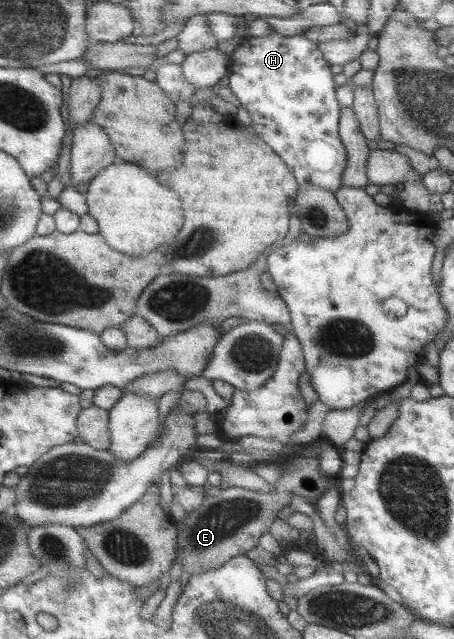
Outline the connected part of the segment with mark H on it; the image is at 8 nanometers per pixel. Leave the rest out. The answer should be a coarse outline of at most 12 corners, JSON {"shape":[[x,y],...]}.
{"shape":[[272,31],[229,87],[299,189],[337,194],[349,151],[319,45]]}

